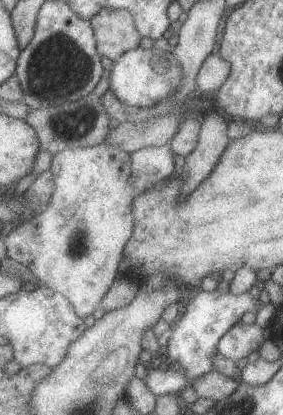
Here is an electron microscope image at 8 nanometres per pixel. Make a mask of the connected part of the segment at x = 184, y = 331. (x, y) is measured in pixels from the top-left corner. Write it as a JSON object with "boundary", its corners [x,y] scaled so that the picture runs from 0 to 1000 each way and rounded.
{"boundary":[[[714,699],[643,745],[636,771],[604,786],[604,807],[594,822],[594,848],[583,863],[633,875],[633,887],[594,892],[544,892],[523,882],[523,906],[512,913],[519,930],[558,959],[587,949],[629,949],[654,945],[661,933],[686,933],[686,920],[707,906],[749,901],[763,894],[767,863],[777,853],[784,819],[852,776],[876,752],[912,757],[926,747],[926,728],[915,718],[890,718],[890,708],[827,708],[827,704],[784,706],[774,699],[735,704]]]}

